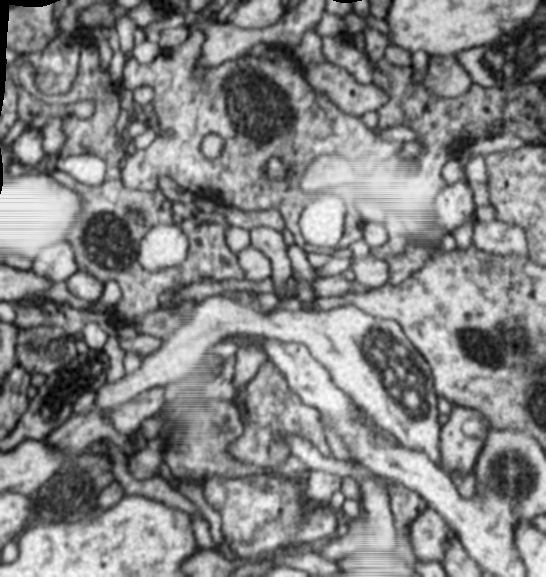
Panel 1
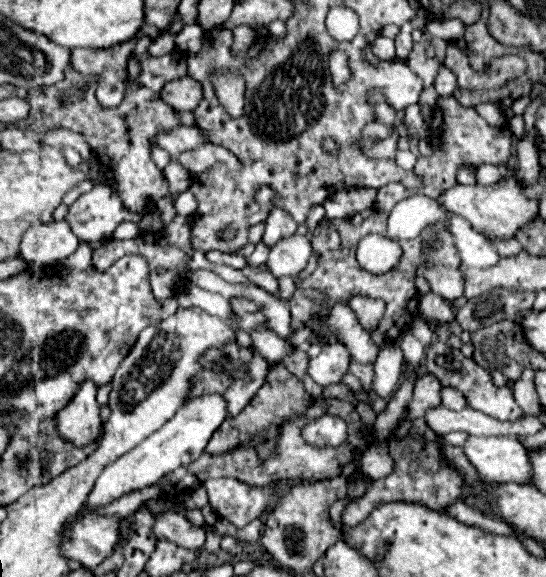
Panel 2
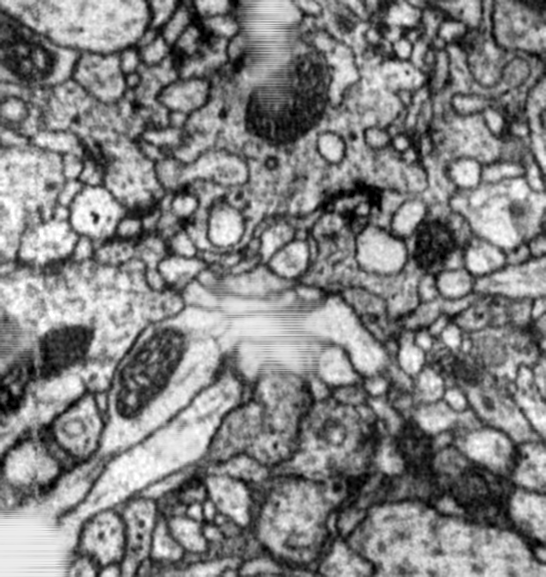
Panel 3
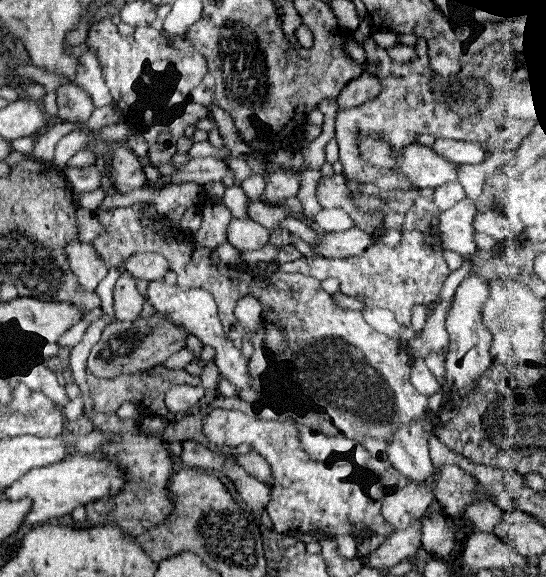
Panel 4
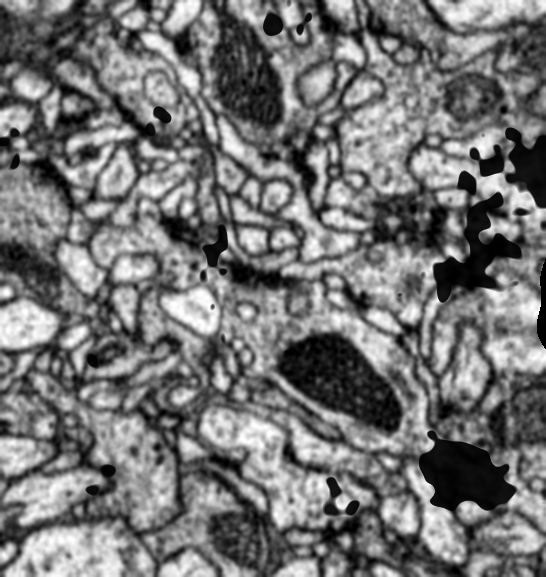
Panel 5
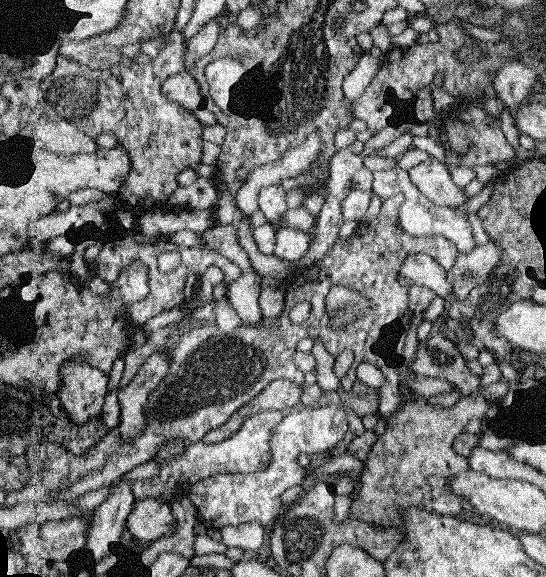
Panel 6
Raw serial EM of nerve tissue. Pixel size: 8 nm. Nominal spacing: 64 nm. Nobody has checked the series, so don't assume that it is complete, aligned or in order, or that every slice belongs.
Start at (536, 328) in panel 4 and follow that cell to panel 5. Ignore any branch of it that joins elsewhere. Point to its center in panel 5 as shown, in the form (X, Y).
(519, 333)

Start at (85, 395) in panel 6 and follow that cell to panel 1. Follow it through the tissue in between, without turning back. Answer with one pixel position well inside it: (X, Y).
(462, 438)

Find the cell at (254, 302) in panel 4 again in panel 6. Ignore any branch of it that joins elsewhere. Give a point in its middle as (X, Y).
(300, 312)

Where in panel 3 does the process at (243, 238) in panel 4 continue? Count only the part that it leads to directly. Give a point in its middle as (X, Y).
(292, 259)

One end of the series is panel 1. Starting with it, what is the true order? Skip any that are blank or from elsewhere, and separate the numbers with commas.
1, 3, 2, 6, 5, 4

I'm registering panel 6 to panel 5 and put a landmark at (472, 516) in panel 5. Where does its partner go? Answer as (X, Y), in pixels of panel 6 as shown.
(73, 516)

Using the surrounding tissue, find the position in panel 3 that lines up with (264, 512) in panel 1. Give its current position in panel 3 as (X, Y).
(281, 512)

